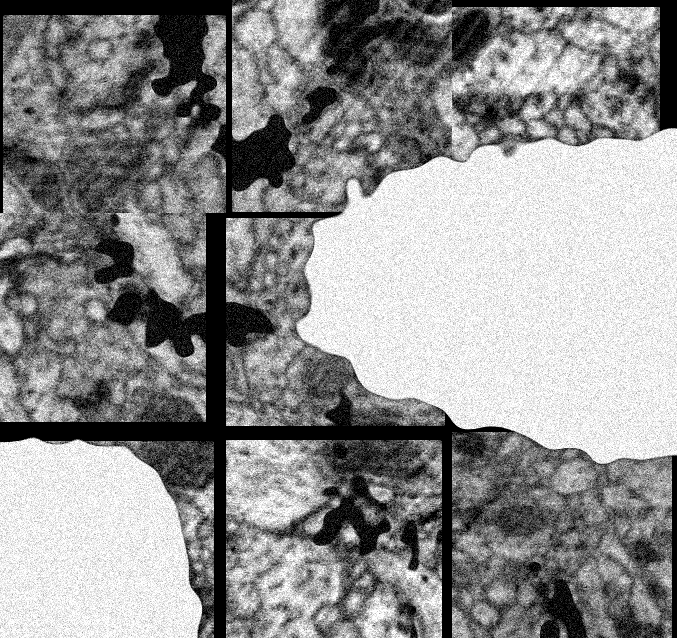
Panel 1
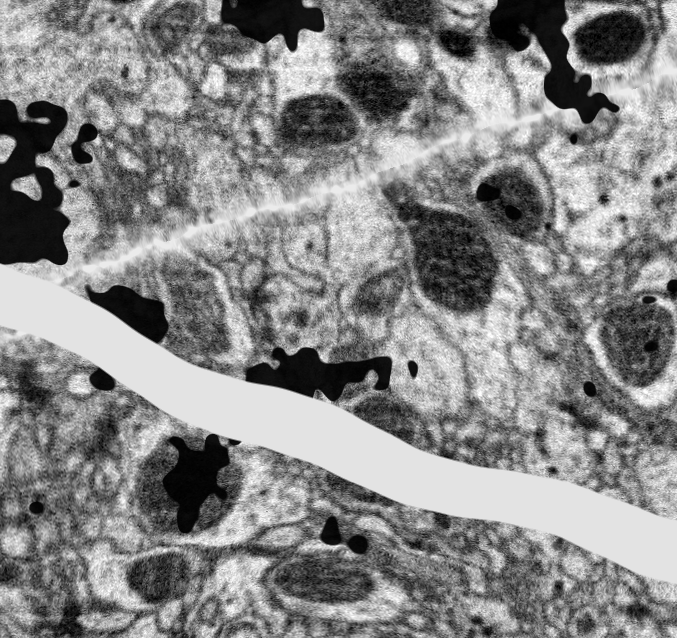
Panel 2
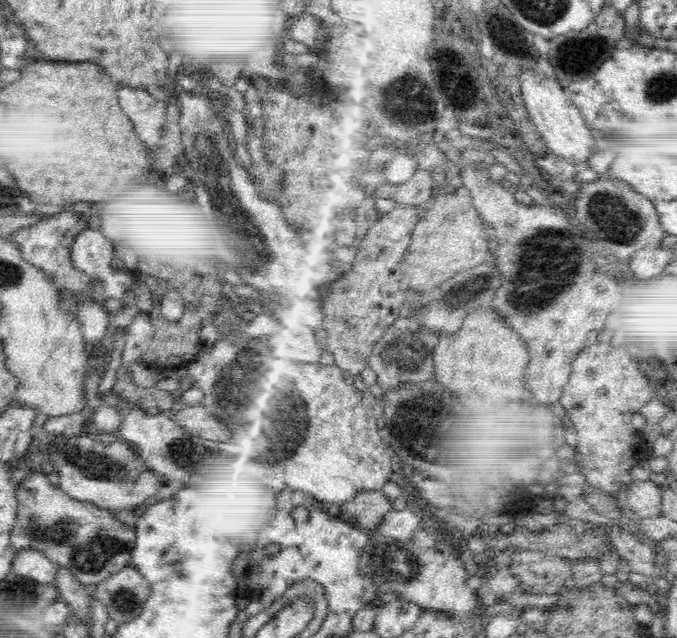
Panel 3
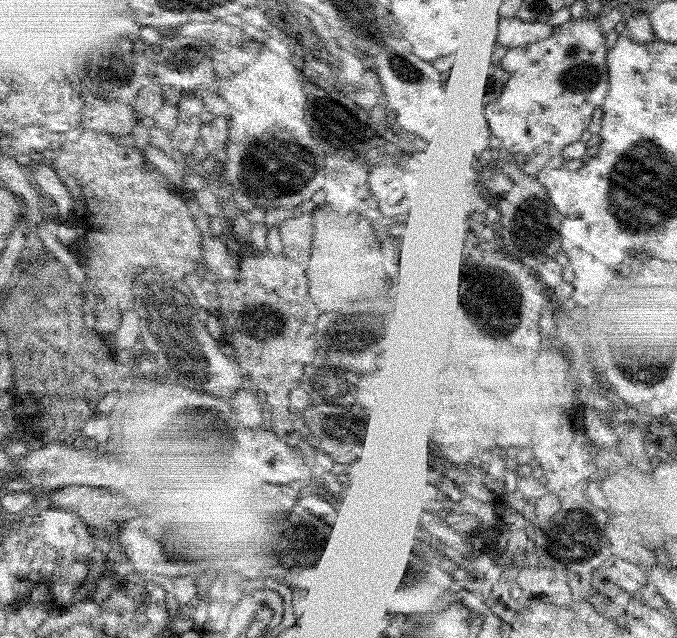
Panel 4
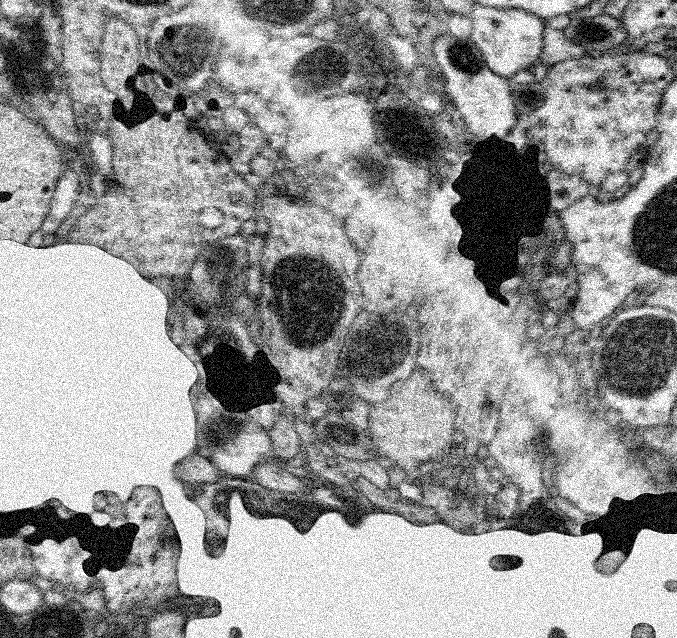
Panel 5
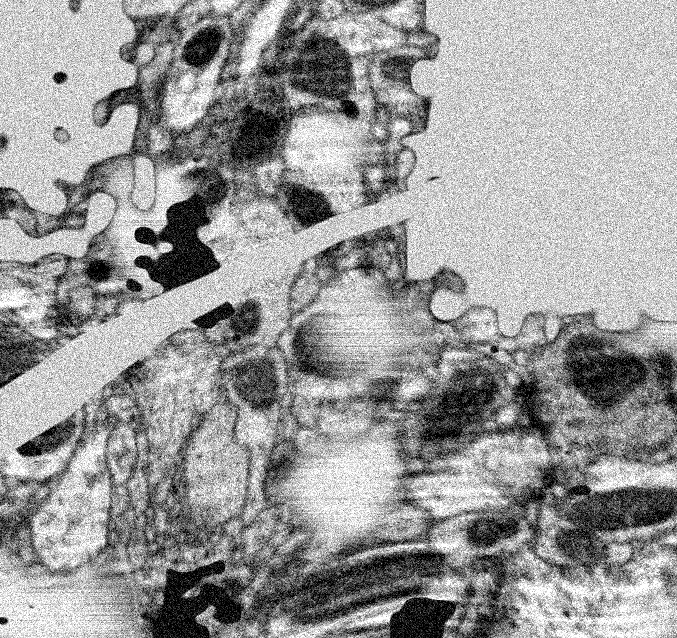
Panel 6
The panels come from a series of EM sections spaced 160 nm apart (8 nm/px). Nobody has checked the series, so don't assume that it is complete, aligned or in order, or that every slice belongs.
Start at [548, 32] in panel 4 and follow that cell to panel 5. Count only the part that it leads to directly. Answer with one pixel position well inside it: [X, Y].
[556, 47]

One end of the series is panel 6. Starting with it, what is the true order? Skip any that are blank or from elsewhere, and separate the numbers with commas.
6, 5, 4, 2, 3, 1

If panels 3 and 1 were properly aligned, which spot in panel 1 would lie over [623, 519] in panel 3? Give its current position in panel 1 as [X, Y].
[548, 503]

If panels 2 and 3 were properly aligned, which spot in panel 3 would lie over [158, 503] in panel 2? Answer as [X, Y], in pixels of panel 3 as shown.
[229, 398]

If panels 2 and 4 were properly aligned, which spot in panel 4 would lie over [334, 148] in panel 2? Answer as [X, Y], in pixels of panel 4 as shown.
[299, 189]

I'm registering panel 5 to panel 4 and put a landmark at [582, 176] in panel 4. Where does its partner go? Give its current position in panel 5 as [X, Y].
[624, 206]

